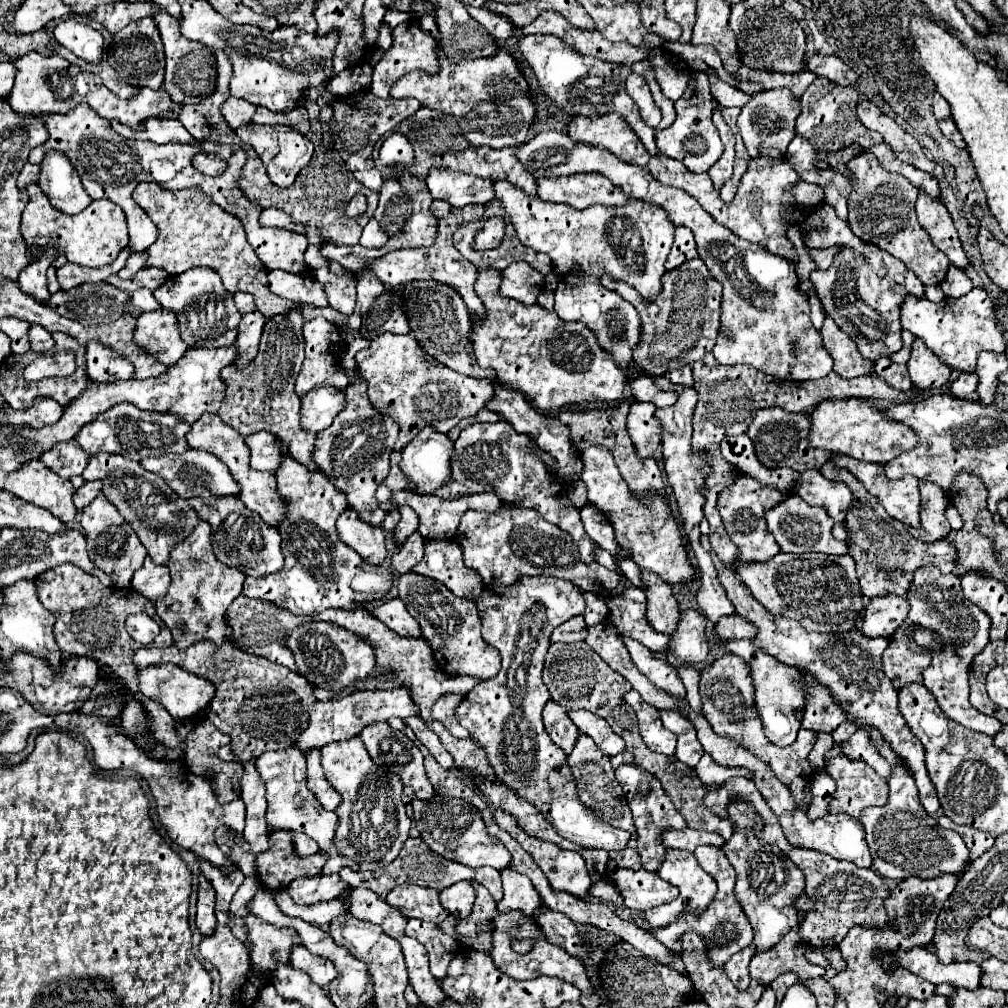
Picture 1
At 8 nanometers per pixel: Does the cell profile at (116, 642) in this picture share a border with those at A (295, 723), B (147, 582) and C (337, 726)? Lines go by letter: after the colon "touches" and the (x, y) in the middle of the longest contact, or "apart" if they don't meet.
A: touches (136, 651)
B: touches (141, 595)
C: apart

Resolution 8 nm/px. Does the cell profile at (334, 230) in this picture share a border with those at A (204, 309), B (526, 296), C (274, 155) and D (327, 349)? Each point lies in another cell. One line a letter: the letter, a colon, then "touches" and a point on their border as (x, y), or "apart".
A: apart
B: apart
C: touches (267, 170)
D: apart

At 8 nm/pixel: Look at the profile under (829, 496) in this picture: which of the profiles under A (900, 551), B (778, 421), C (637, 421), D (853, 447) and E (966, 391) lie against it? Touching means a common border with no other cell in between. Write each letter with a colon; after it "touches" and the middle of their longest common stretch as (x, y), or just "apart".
A: touches (845, 485)
B: touches (808, 469)
C: apart
D: apart
E: apart

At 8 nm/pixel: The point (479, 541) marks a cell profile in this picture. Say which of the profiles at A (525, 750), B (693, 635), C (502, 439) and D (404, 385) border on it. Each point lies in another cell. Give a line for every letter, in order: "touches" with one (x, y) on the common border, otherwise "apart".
A: touches (539, 575)
B: touches (668, 643)
C: touches (555, 525)
D: apart

